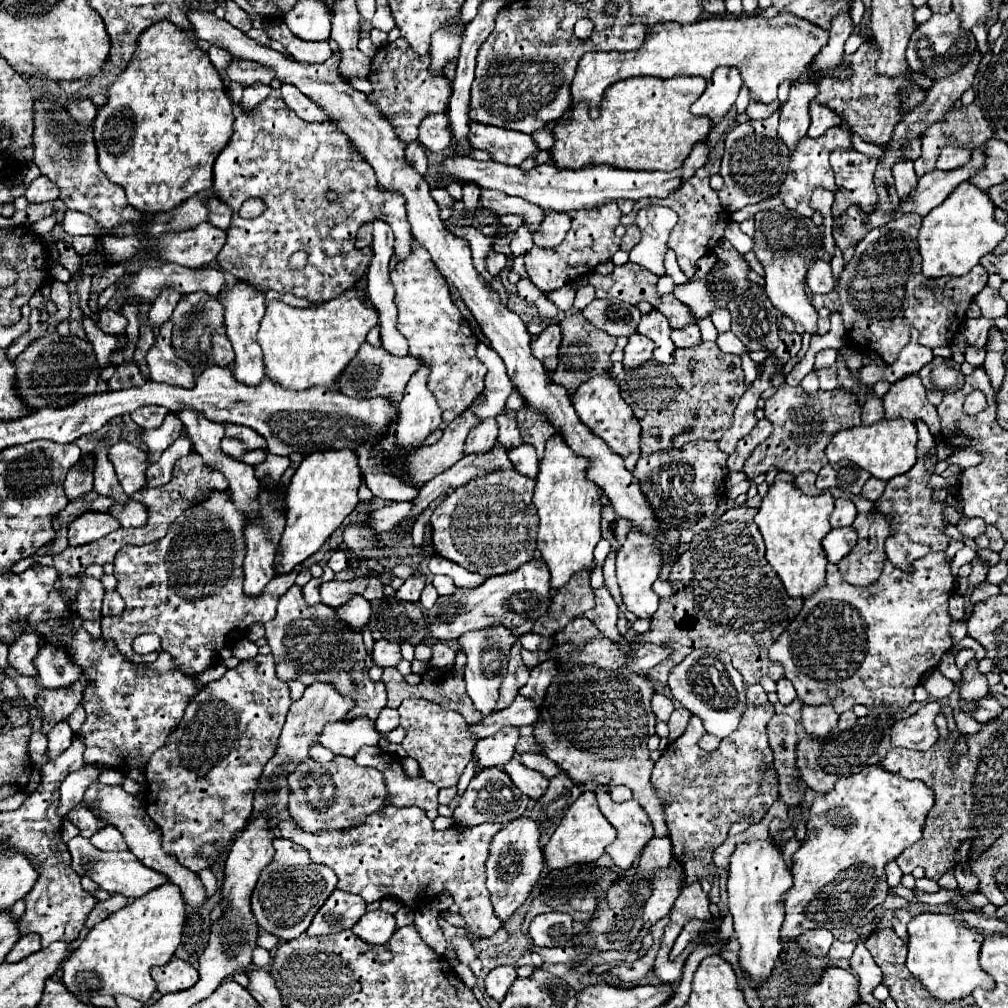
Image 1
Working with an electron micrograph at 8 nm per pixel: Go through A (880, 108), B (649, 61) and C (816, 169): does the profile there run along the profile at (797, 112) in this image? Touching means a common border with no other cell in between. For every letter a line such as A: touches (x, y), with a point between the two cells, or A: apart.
A: touches (816, 88)
B: touches (801, 76)
C: touches (798, 143)

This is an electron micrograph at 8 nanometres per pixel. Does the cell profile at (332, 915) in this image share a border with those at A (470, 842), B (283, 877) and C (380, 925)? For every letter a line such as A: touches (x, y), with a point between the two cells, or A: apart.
A: touches (353, 893)
B: touches (319, 908)
C: touches (357, 920)

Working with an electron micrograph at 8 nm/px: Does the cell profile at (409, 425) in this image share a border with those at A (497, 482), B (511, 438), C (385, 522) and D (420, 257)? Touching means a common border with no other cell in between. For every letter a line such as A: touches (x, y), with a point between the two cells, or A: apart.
A: apart
B: apart
C: apart
D: touches (431, 392)

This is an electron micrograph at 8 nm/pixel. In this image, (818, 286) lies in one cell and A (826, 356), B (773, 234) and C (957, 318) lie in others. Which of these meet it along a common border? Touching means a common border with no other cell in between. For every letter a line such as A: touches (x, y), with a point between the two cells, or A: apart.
A: apart
B: touches (809, 270)
C: touches (826, 293)

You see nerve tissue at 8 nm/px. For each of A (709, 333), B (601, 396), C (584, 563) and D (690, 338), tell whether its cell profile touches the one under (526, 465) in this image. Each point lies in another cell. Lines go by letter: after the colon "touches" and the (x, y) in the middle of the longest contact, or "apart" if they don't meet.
A: apart
B: apart
C: touches (538, 470)
D: apart

